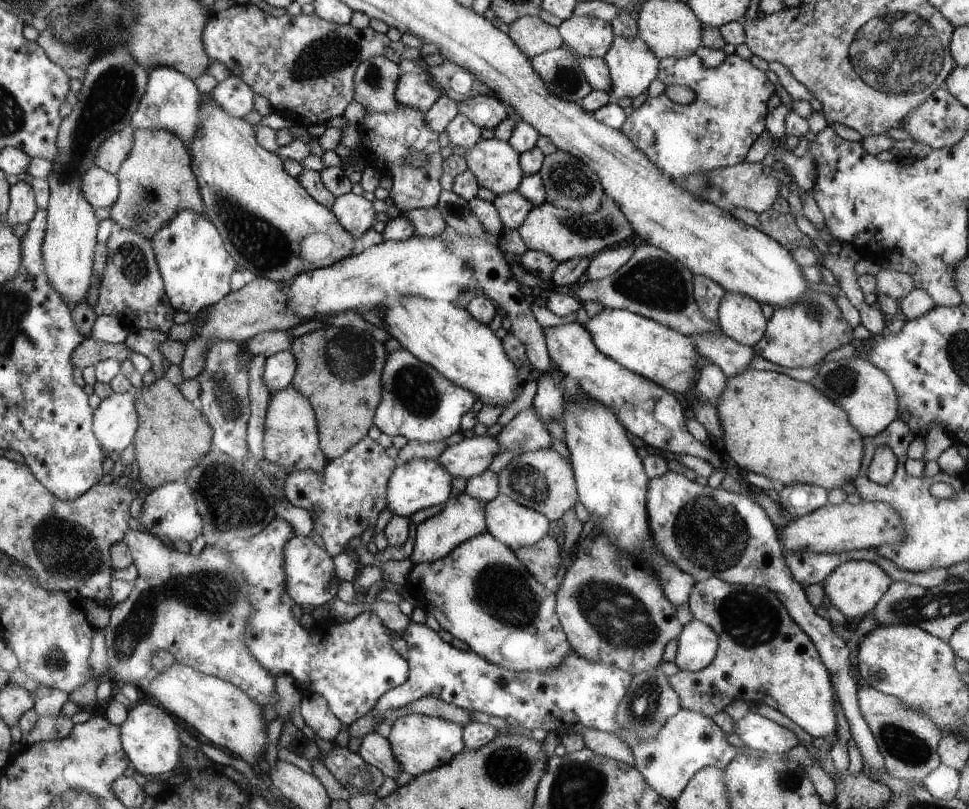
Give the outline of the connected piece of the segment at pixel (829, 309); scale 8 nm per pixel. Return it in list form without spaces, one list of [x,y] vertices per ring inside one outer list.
[[[809,288],[802,295],[802,300],[804,302],[788,308],[774,308],[767,320],[764,336],[751,346],[756,356],[784,368],[808,368],[818,364],[828,352],[852,342],[853,326],[843,317],[832,295]]]

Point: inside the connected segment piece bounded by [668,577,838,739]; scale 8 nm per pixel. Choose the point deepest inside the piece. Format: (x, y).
(763, 657)

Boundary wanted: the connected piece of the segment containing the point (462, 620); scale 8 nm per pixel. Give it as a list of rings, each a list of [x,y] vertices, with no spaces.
[[[489,532],[482,533],[466,543],[462,543],[456,550],[444,556],[444,558],[440,558],[431,563],[413,564],[407,580],[407,587],[409,590],[422,599],[422,604],[420,604],[420,606],[424,606],[425,612],[427,614],[432,614],[432,616],[438,620],[441,628],[448,630],[454,638],[466,642],[466,644],[470,646],[470,650],[476,652],[478,656],[486,656],[486,660],[490,660],[492,664],[507,668],[516,673],[521,673],[522,671],[549,673],[550,671],[562,667],[565,664],[565,658],[572,652],[569,640],[560,624],[555,609],[556,595],[536,579],[533,573],[522,564],[522,561],[517,557],[516,553],[509,545],[502,544],[502,541],[499,541],[497,537],[493,537]]]

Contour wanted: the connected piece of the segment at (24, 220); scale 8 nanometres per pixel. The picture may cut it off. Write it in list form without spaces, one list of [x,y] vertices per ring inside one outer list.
[[[18,181],[12,188],[12,206],[3,219],[11,226],[28,224],[35,218],[38,210],[33,185]]]

